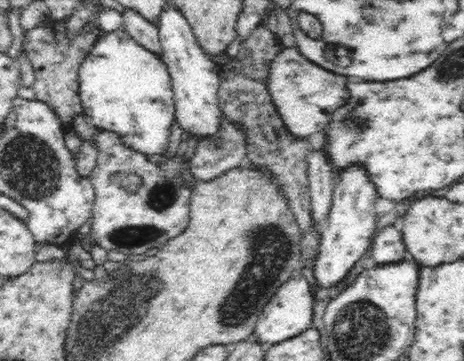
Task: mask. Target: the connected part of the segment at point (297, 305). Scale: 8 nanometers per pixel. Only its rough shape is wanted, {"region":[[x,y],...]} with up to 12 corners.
{"region":[[295,274],[276,289],[253,337],[274,345],[312,328],[315,297]]}

